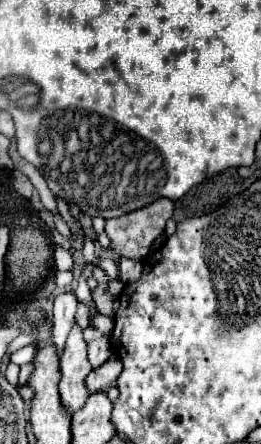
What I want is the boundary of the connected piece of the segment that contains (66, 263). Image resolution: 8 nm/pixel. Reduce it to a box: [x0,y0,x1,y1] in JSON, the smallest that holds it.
[54,248,74,270]

